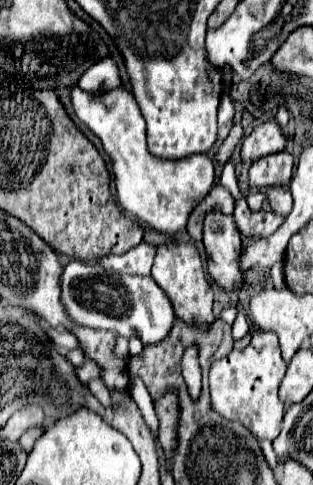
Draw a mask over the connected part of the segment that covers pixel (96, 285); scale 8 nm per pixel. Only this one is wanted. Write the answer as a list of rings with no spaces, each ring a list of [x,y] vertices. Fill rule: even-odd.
[[[73,260],[63,268],[61,302],[77,326],[113,330],[125,338],[137,334],[143,344],[161,342],[169,334],[175,320],[171,300],[151,276],[121,276],[121,286],[111,296],[111,272],[101,268],[97,262]]]

